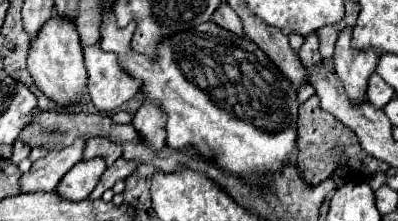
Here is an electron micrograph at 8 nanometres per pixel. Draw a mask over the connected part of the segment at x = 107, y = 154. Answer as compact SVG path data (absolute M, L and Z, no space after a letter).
M90 139L82 159L92 159L92 157L102 157L110 167L120 157L120 147L116 143L110 143L108 139Z

